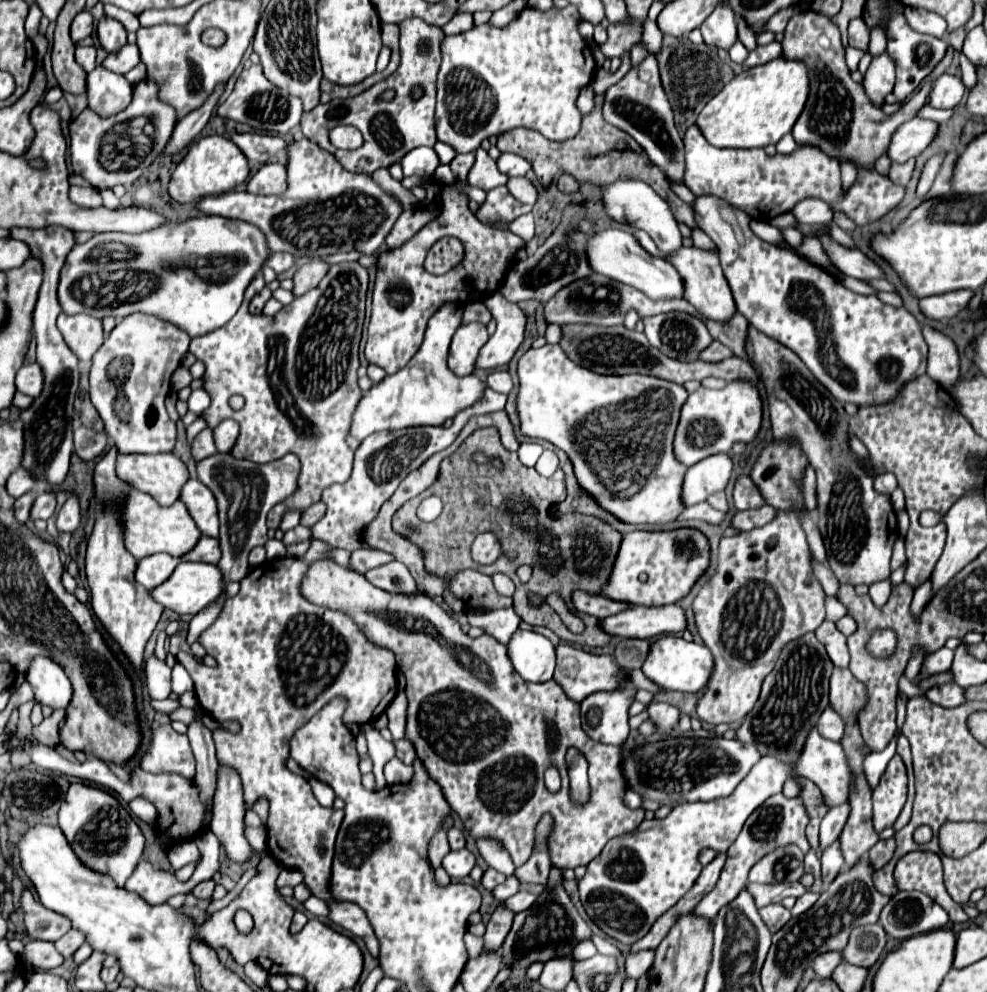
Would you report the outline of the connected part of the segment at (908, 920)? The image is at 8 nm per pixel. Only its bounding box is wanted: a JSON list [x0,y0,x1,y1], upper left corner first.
[880,891,948,939]

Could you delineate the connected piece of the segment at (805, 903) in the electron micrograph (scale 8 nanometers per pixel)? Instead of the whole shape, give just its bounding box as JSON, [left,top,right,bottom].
[792,893,818,915]

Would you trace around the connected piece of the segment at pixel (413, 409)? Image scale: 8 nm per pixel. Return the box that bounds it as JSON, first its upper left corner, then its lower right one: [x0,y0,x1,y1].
[346,301,486,451]

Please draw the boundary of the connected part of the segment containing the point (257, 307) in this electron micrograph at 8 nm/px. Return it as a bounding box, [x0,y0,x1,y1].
[250,287,272,313]

